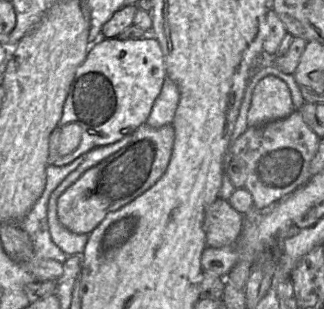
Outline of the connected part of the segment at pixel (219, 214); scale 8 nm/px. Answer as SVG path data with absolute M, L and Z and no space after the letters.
M222 198L207 209L204 218L206 247L222 248L234 245L243 230L244 216Z

